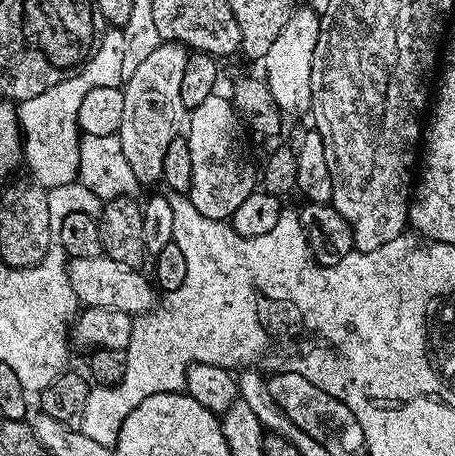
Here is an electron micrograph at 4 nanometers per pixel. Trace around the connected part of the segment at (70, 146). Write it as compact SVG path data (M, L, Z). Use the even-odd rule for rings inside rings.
M118 26L105 30L95 50L76 73L64 82L49 87L44 93L21 101L17 107L19 129L23 135L23 163L28 166L29 175L48 190L72 183L78 177L82 137L78 118L84 95L101 86L121 87L125 81L124 34Z

